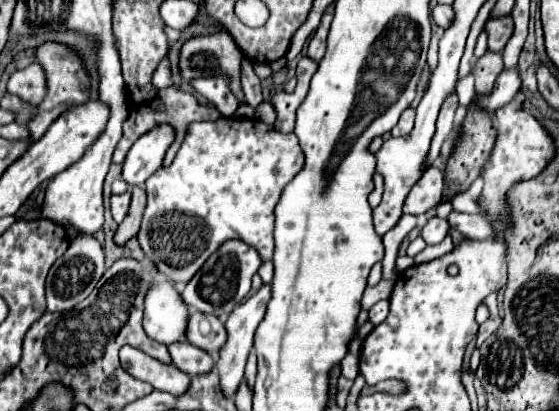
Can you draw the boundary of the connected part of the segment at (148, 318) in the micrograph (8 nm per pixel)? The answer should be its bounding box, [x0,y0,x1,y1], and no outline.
[143,280,189,344]

